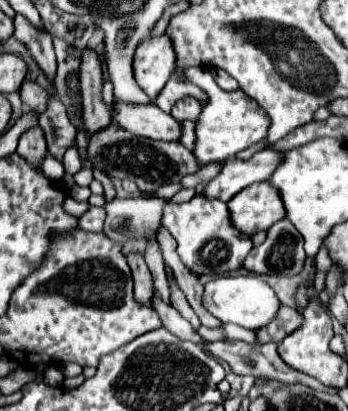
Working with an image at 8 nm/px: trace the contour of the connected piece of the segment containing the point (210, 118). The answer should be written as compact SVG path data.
M190 67L184 71L184 75L187 81L198 87L210 87L210 99L202 109L202 113L198 115L196 127L194 127L196 145L192 153L200 165L226 161L234 157L238 151L250 147L252 143L258 143L268 135L266 131L270 125L270 119L266 111L262 111L262 107L254 99L250 99L244 91L230 91L230 93L222 91L214 81L212 71L208 71L205 67Z

